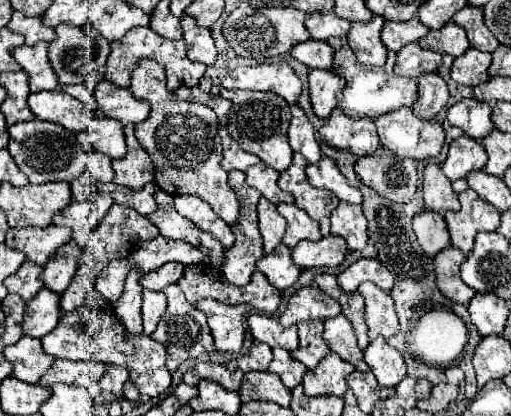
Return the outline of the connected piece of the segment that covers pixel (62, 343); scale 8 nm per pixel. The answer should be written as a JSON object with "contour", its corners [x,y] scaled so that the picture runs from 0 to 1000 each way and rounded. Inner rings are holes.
{"contour":[[[184,695],[168,709],[164,733],[117,762],[117,776],[106,796],[82,810],[82,834],[102,858],[121,858],[137,868],[200,868],[250,882],[252,911],[282,954],[309,954],[333,930],[333,897],[325,887],[325,839],[321,829],[305,825],[290,805],[282,810],[250,810],[243,786],[235,781],[231,762],[223,757],[219,733],[196,714]],[[274,815],[286,815],[274,825]],[[282,911],[282,916],[278,916]],[[294,911],[294,916],[290,916]]]}

